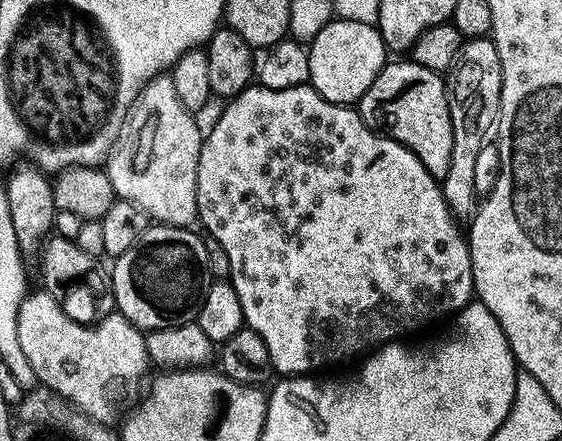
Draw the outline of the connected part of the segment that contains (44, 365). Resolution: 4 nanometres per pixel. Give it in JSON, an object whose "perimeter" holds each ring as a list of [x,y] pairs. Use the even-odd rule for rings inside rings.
{"perimeter":[[[29,293],[18,308],[18,341],[22,350],[26,352],[28,361],[33,365],[37,379],[45,387],[56,390],[66,401],[93,420],[107,424],[115,423],[114,420],[119,416],[120,410],[127,411],[141,397],[142,387],[149,377],[150,361],[144,343],[145,335],[119,312],[106,314],[95,324],[76,322],[71,313],[67,309],[64,311],[55,302],[57,299],[51,293],[48,294]]]}

